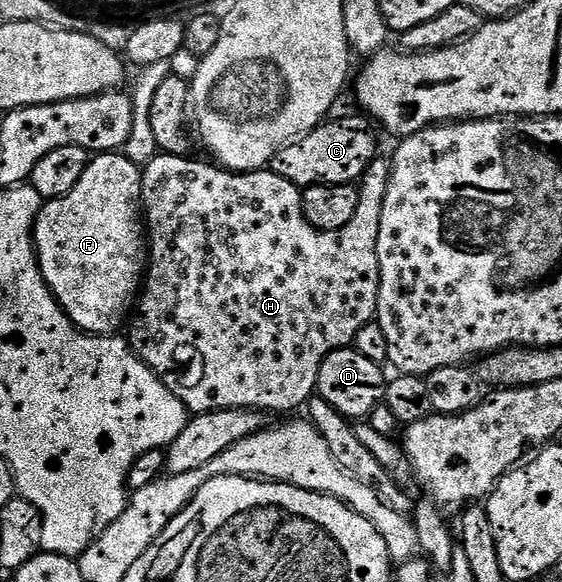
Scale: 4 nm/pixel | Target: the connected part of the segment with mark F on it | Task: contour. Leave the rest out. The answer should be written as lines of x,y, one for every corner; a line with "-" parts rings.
123,153
96,154
89,161
82,180
66,196
45,201
36,218
34,241
40,271
52,295
68,314
76,329
86,334
112,336
124,321
129,321
150,257
150,243
146,237
146,222
142,217
142,170

